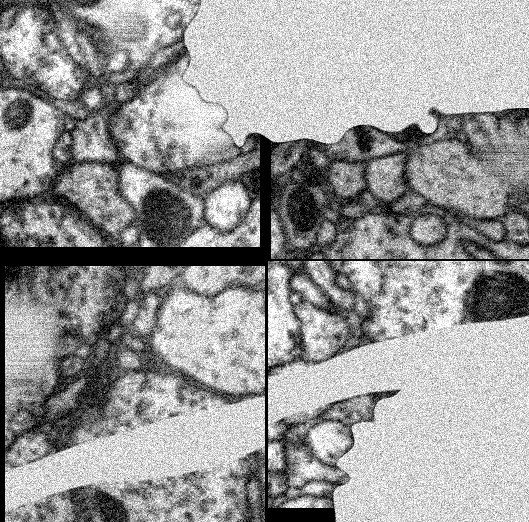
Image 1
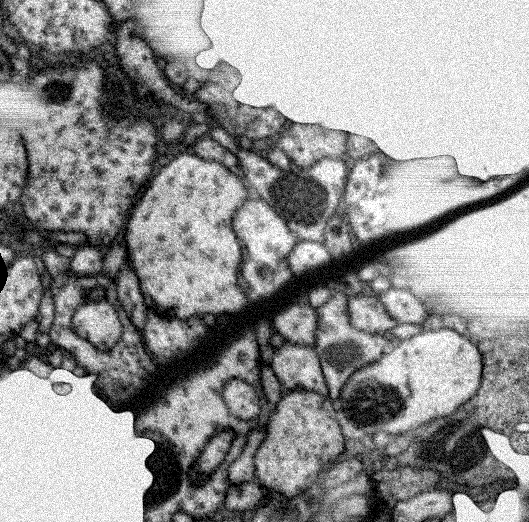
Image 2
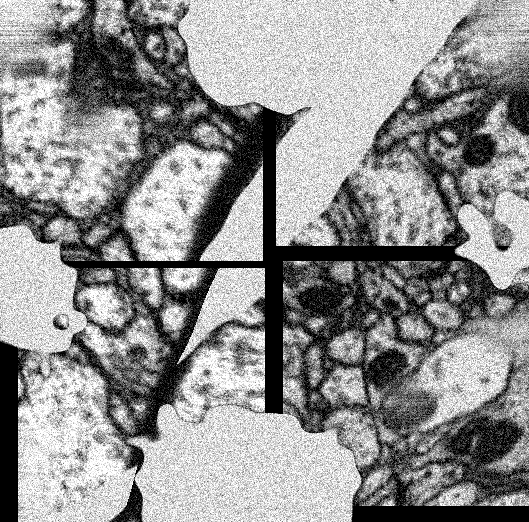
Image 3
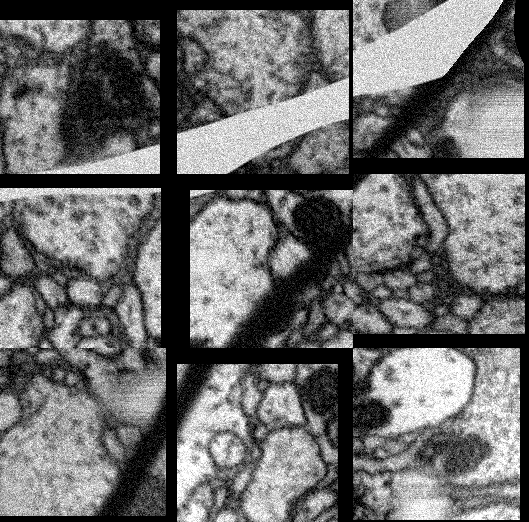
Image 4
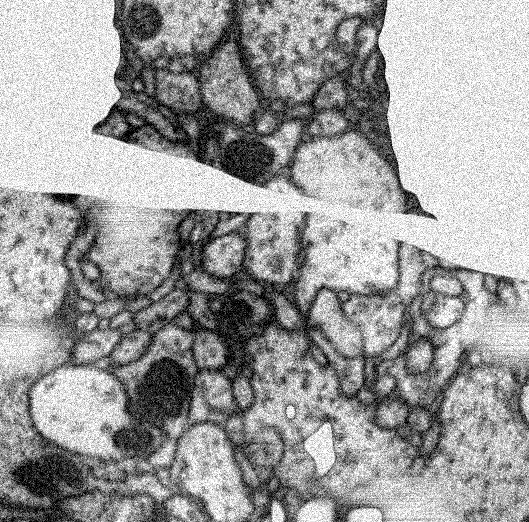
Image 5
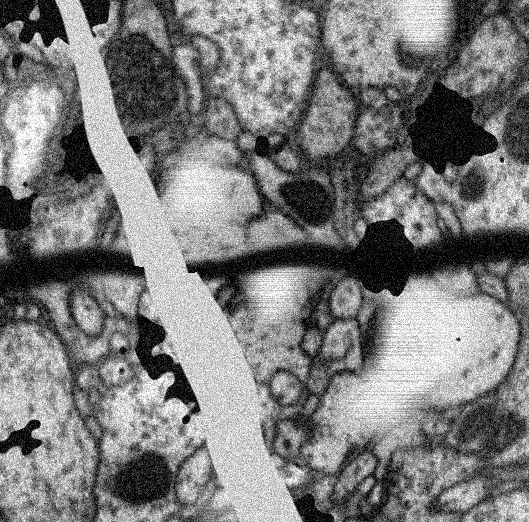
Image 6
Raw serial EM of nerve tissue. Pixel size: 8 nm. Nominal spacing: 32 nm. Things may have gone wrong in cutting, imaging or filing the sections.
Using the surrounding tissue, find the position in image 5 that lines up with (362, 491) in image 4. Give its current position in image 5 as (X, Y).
(141, 516)

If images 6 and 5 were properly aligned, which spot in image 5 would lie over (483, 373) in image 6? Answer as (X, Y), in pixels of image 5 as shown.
(60, 428)

